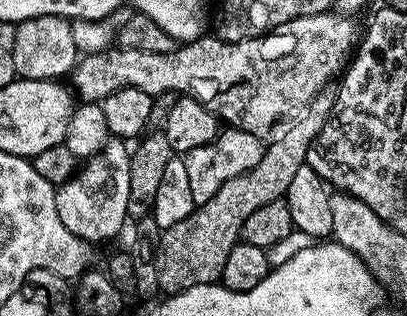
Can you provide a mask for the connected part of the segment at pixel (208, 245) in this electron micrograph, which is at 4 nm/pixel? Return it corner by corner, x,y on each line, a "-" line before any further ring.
331,87
319,92
305,107
294,127
282,139
272,141
264,148
261,163
257,163
253,171
245,171
245,175
229,179
229,183
225,183
225,187
221,187
209,203
195,208
189,219
181,219
181,223
173,223
173,227
158,234
153,260
159,288
164,294
180,293
189,287
214,285
222,278
225,259
229,259
229,251
233,251
233,247
240,242
241,223
245,223
257,207
286,198
293,174
306,162
309,147
329,119
335,94
336,90

